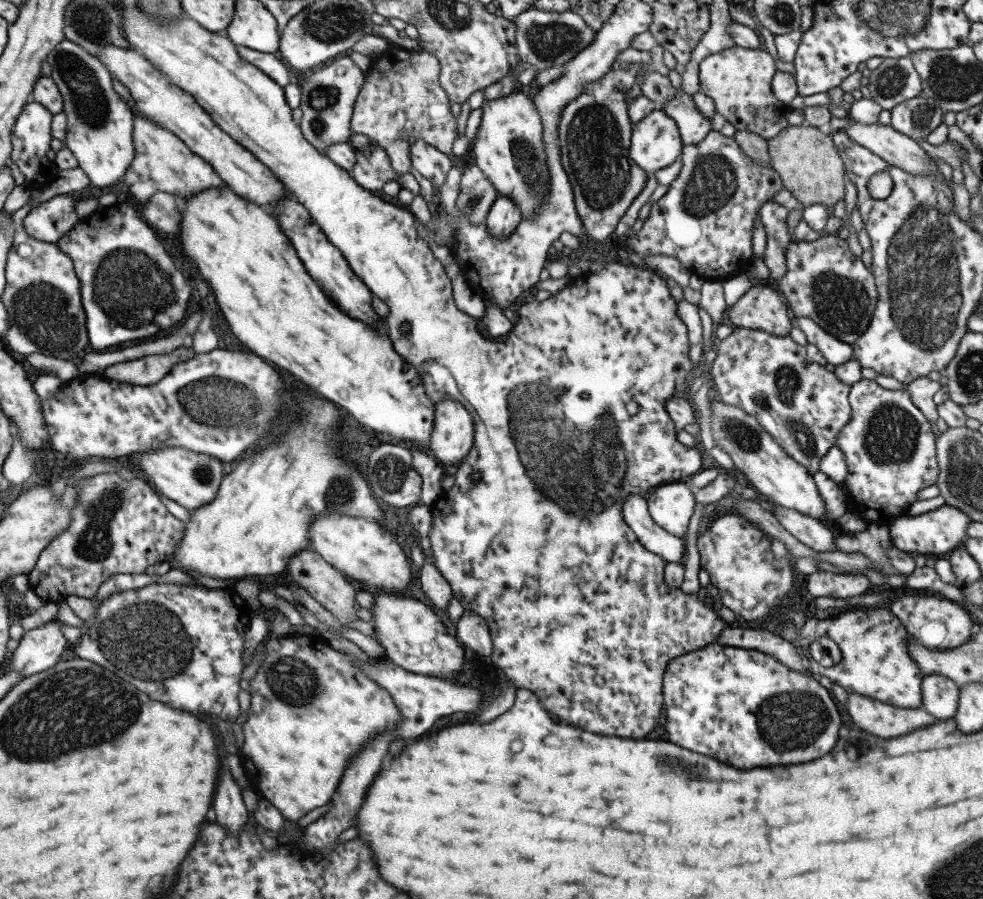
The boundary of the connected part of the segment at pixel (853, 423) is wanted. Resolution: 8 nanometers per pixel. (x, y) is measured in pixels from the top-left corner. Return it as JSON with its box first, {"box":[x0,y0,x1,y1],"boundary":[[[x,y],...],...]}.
{"box":[835,379,939,524],"boundary":[[[860,379],[851,386],[849,392],[849,403],[852,409],[851,419],[841,428],[841,432],[835,438],[835,445],[841,450],[846,461],[848,474],[846,475],[845,486],[843,489],[848,493],[851,502],[851,510],[859,513],[868,524],[889,524],[888,521],[893,522],[896,518],[901,518],[906,514],[906,510],[918,501],[918,492],[923,488],[928,488],[932,484],[936,484],[939,475],[939,464],[937,459],[937,448],[935,445],[937,431],[935,426],[928,422],[928,419],[922,414],[922,411],[914,406],[909,392],[906,390],[889,390],[878,385],[875,380]]]}

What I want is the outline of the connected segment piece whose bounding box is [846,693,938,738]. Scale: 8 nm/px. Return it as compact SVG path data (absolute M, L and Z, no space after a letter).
M856 693L848 694L847 700L846 706L852 722L880 738L904 736L916 728L934 724L938 720L922 706L915 709L896 708Z

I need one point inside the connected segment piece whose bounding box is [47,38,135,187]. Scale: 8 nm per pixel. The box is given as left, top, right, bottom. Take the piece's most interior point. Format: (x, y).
(99, 134)

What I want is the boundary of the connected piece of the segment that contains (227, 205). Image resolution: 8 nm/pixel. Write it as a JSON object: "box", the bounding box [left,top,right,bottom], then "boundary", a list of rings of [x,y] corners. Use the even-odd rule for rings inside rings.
{"box":[178,185,435,452],"boundary":[[[227,185],[201,192],[194,198],[188,198],[180,208],[182,222],[178,242],[212,288],[216,304],[234,336],[254,354],[288,370],[320,396],[346,408],[362,426],[382,432],[382,436],[393,443],[414,443],[429,452],[435,405],[426,396],[416,368],[394,351],[388,335],[378,333],[365,322],[350,318],[337,307],[306,272],[289,238],[266,207],[238,196]]]}

